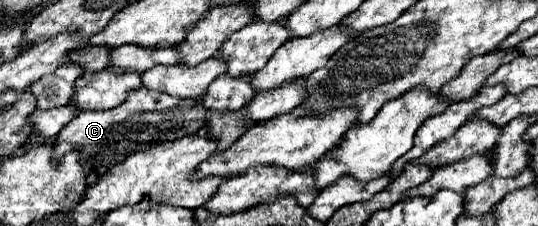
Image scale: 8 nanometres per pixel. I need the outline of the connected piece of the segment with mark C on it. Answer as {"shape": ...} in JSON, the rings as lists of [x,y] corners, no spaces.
{"shape":[[[133,90],[129,98],[109,110],[81,110],[71,124],[67,124],[55,142],[55,160],[59,160],[67,150],[75,148],[81,152],[83,164],[97,174],[121,164],[129,154],[165,140],[179,140],[185,134],[195,134],[205,126],[207,108],[201,100],[183,100],[155,90]]]}

